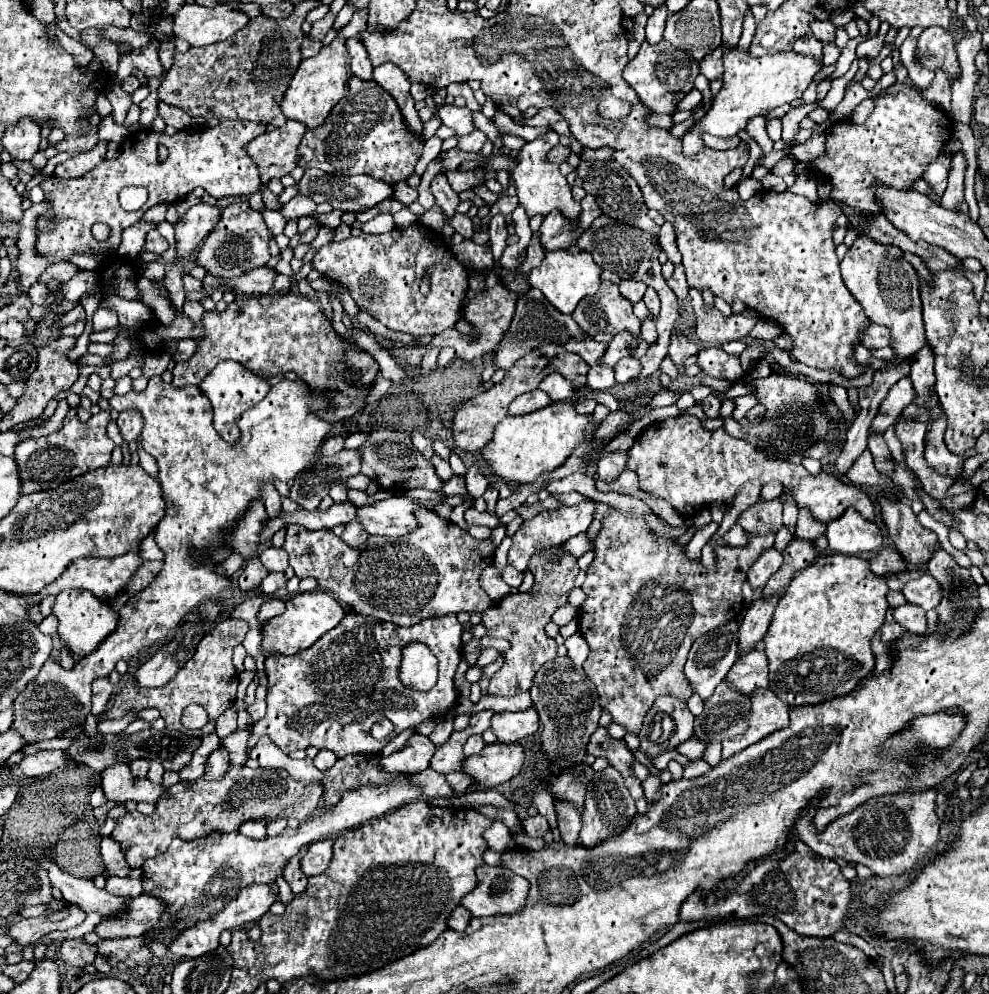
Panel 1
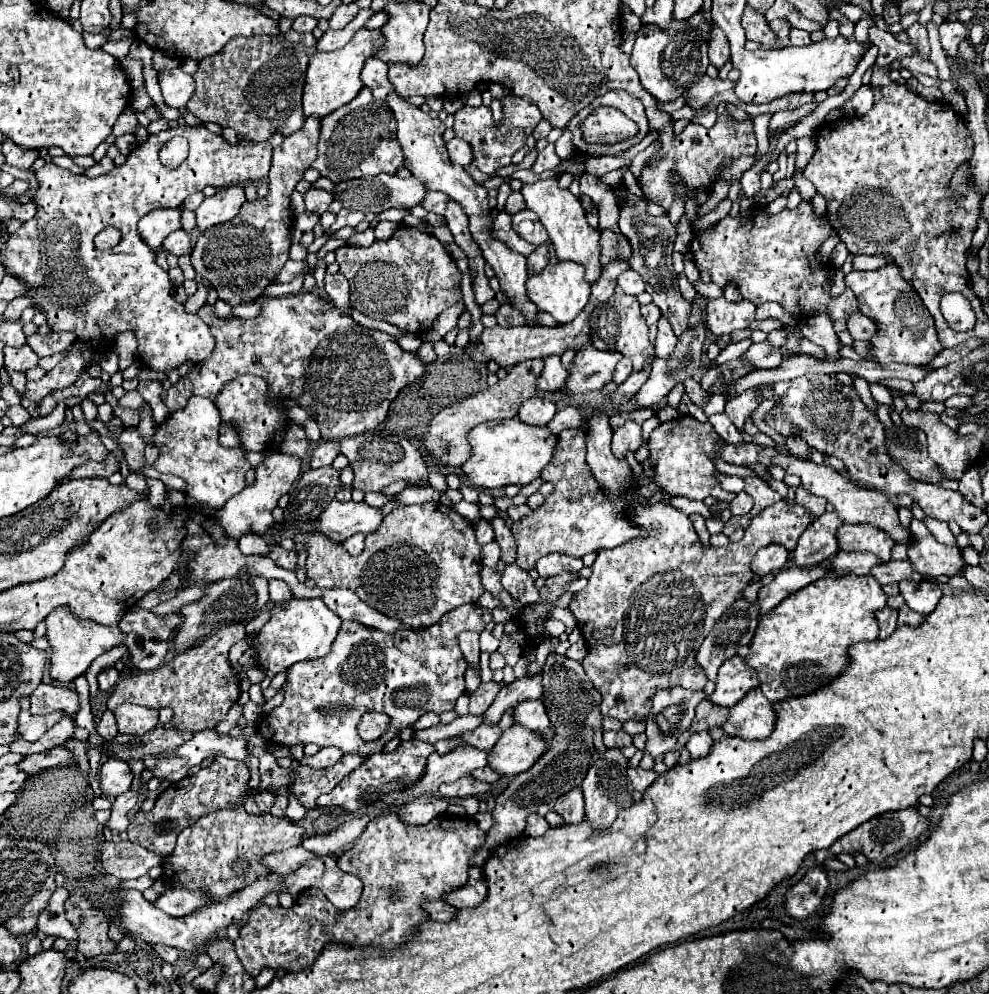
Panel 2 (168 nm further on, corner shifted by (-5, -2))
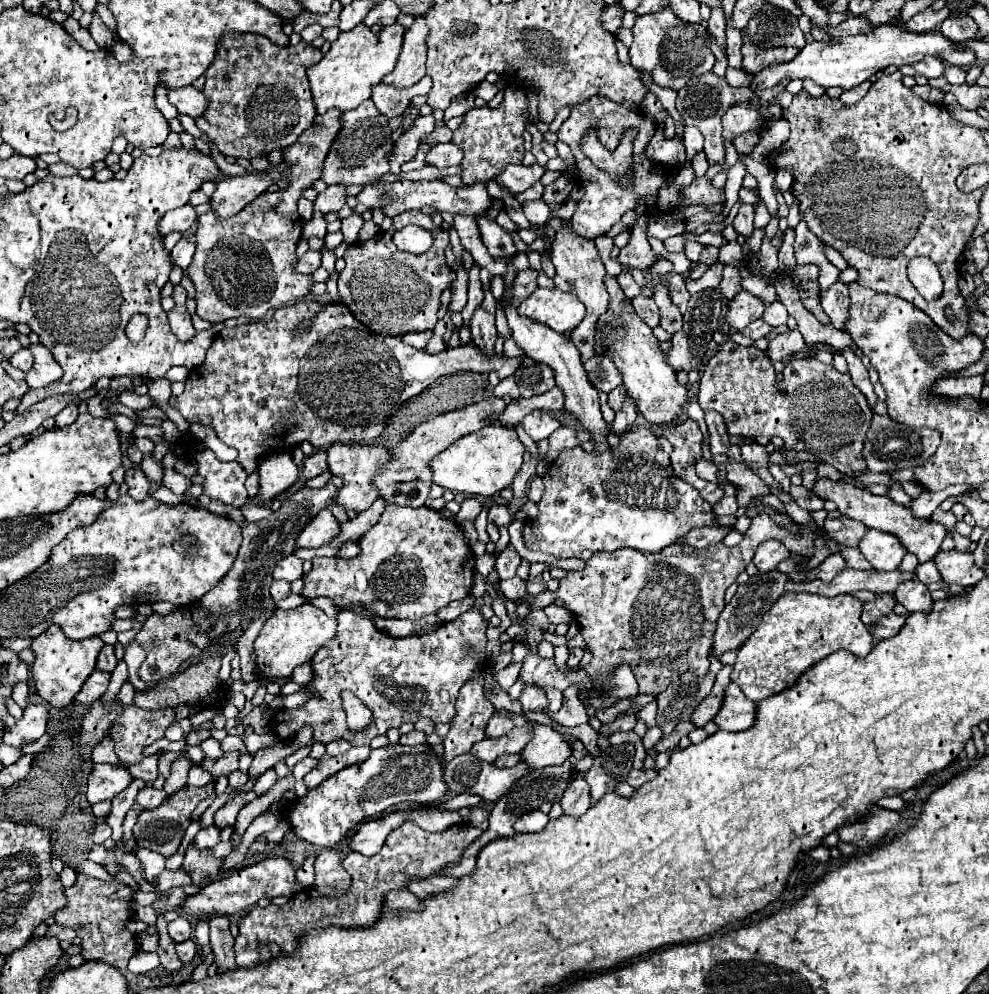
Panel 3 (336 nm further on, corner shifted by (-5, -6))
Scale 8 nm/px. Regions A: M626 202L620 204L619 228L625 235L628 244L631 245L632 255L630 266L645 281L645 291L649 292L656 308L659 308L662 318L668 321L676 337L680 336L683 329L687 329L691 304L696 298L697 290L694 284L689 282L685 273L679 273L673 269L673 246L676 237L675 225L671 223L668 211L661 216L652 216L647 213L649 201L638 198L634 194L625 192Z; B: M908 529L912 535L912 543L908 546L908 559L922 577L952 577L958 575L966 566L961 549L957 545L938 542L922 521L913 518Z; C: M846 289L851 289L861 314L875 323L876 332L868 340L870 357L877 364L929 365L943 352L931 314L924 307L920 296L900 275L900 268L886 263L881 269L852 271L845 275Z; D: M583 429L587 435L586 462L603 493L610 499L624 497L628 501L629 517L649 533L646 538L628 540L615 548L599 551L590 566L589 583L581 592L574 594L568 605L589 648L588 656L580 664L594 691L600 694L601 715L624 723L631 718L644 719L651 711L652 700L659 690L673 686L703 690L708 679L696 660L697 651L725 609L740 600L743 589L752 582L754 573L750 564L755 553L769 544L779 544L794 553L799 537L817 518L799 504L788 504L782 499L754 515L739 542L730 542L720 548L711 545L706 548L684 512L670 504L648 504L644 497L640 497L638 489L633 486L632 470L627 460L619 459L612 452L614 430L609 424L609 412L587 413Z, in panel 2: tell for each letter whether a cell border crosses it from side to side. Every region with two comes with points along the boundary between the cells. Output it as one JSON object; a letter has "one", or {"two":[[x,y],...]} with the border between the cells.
{"A":{"two":[[678,275],[676,280],[680,294],[689,303]]},"B":"one","C":"one","D":"one"}

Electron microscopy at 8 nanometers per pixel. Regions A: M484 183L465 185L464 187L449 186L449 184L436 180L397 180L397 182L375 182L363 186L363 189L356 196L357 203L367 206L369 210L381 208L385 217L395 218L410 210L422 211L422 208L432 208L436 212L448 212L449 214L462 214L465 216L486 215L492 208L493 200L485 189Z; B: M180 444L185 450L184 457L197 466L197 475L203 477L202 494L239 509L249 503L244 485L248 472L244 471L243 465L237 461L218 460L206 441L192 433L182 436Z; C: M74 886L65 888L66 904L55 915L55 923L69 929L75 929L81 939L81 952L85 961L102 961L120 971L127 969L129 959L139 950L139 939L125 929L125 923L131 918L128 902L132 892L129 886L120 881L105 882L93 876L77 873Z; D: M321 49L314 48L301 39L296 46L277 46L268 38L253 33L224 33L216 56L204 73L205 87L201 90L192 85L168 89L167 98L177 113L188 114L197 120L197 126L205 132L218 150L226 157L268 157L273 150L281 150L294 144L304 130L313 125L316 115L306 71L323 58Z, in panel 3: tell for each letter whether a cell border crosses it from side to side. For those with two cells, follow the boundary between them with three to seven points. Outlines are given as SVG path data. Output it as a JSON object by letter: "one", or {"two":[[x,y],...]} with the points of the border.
{"A":"one","B":"one","C":"one","D":{"two":[[202,91],[207,104],[197,119]]}}

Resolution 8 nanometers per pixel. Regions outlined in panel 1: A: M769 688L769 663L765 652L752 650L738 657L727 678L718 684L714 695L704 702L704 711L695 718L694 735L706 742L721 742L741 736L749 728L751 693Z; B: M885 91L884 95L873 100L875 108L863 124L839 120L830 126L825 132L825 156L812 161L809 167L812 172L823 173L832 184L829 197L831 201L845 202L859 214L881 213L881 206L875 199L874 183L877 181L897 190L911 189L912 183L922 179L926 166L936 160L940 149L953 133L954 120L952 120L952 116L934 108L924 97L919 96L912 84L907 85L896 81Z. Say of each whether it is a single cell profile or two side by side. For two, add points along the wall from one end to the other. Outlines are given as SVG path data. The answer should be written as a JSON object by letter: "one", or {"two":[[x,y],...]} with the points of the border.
{"A":{"two":[[724,679],[738,691],[750,694]]},"B":"one"}

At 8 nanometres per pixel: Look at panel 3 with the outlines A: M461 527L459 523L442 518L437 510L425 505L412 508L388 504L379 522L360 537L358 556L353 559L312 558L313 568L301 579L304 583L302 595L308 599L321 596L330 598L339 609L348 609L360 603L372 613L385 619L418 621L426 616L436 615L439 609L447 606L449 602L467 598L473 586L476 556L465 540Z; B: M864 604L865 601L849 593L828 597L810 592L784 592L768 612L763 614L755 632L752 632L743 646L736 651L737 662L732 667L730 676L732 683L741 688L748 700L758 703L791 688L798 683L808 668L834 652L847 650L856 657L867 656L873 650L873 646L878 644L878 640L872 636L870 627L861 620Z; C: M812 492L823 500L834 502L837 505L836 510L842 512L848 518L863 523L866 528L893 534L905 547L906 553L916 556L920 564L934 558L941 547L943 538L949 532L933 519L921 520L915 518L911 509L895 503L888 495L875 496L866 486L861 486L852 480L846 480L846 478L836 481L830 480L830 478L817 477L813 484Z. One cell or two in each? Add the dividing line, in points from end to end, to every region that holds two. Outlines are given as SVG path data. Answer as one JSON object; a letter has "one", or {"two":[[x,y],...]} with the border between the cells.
{"A":"one","B":"one","C":"one"}

